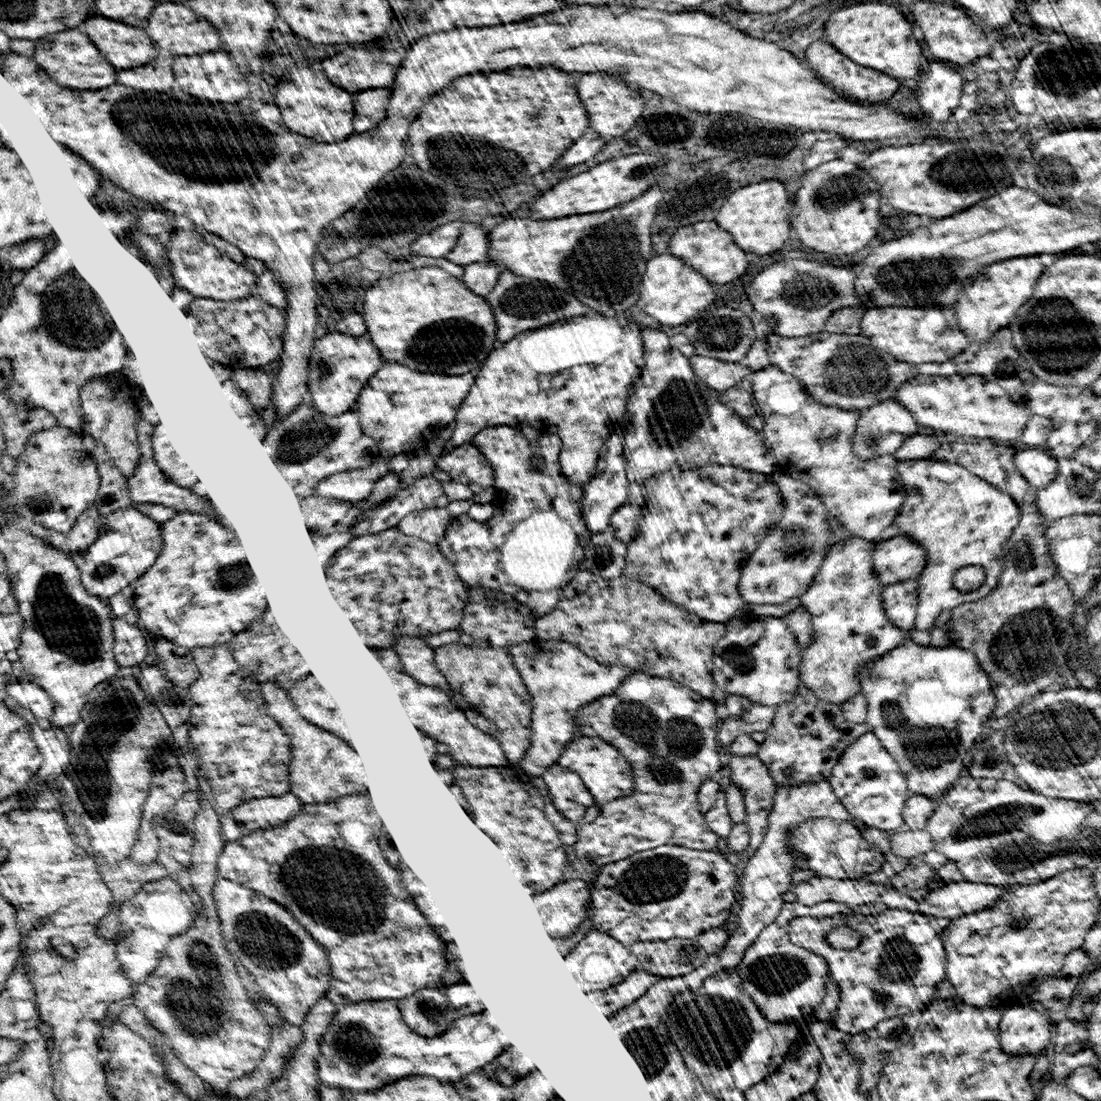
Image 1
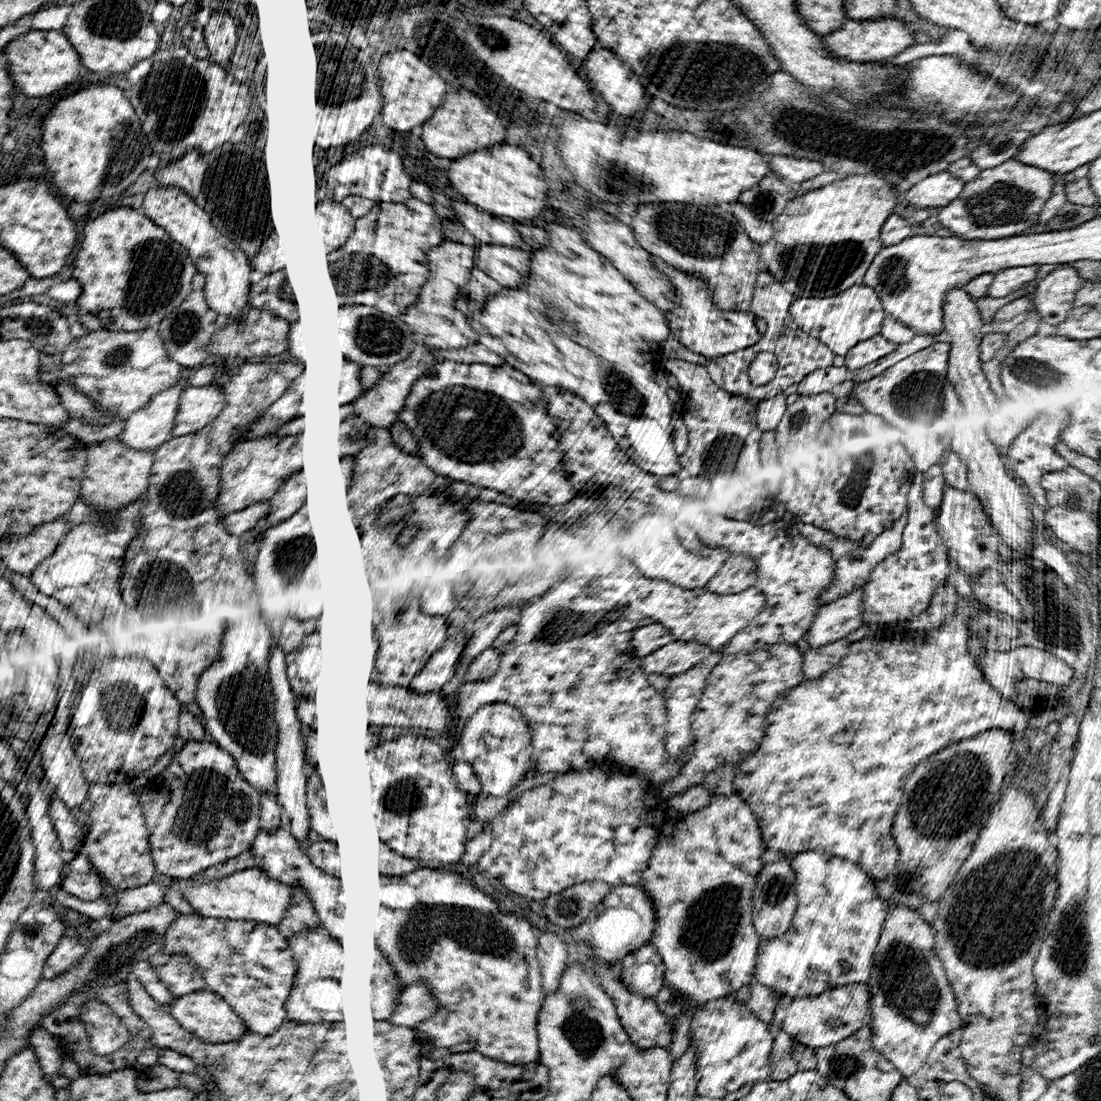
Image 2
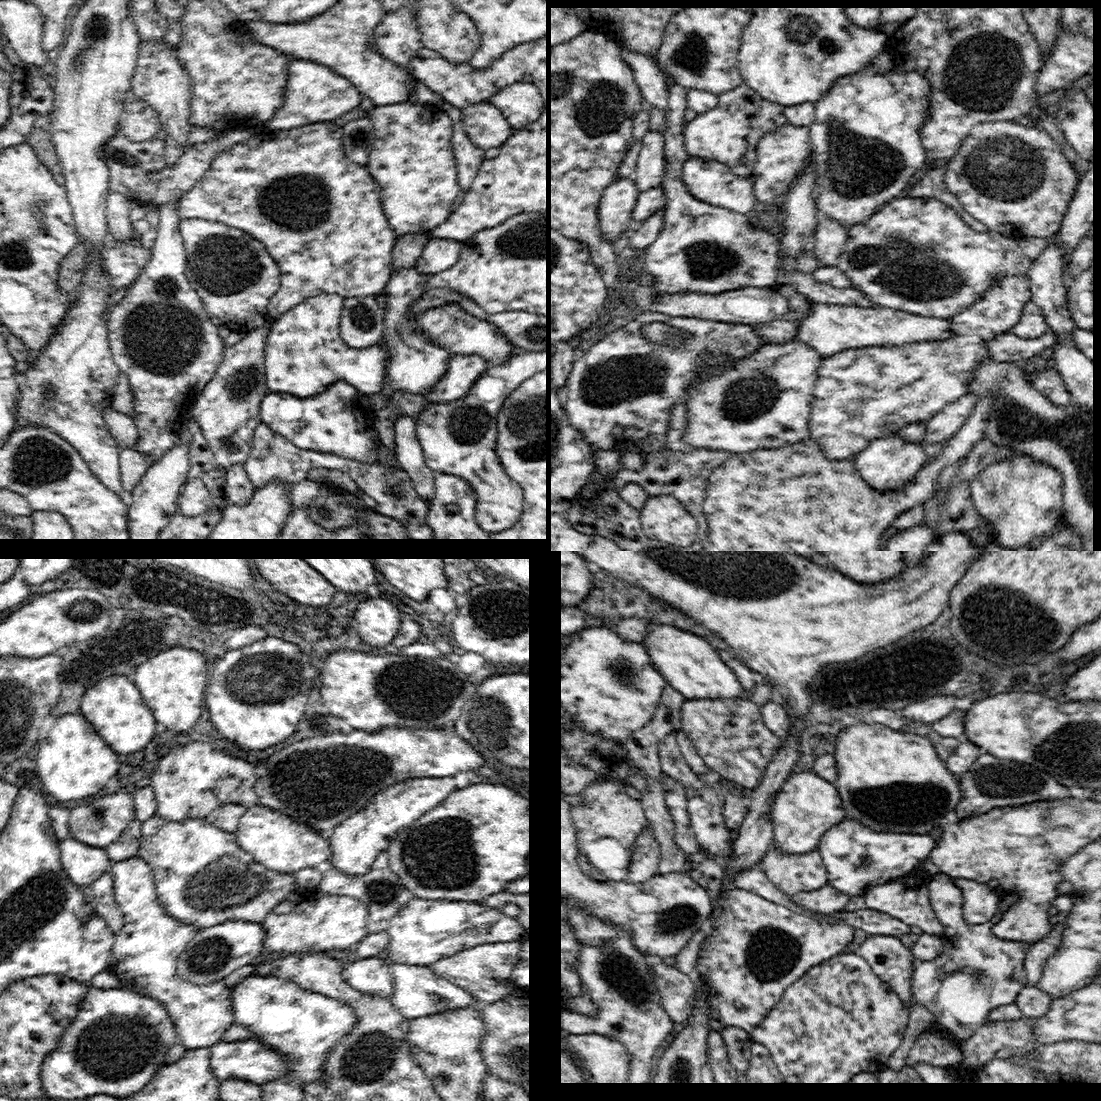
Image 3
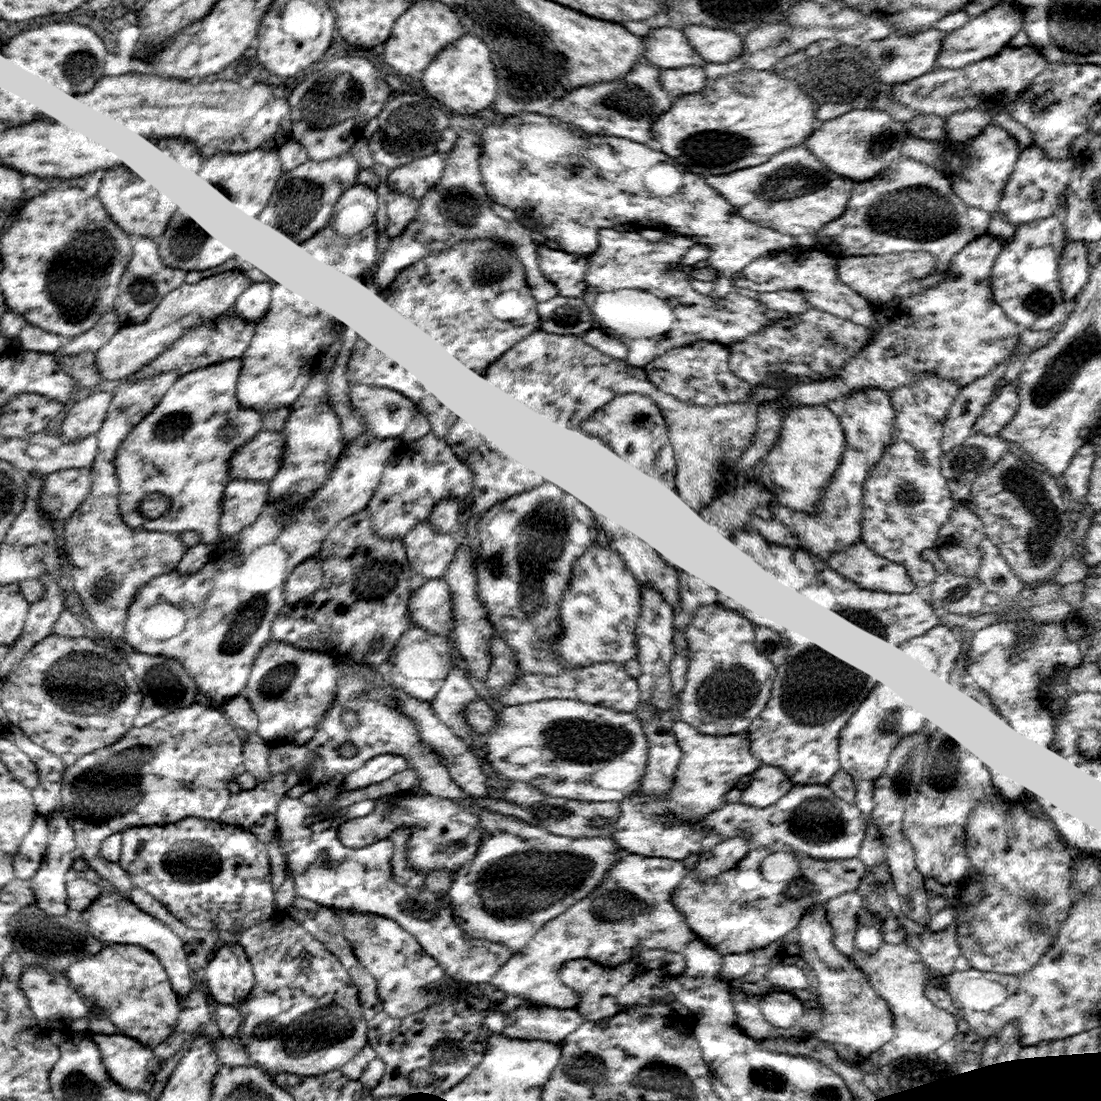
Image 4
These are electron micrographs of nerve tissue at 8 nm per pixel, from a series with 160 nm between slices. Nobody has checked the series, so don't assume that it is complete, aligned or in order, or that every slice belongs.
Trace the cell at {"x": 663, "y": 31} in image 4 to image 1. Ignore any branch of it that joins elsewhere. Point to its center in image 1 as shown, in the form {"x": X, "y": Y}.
{"x": 472, "y": 249}

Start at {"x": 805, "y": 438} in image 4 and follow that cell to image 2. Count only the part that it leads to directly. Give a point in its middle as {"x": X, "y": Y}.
{"x": 853, "y": 562}

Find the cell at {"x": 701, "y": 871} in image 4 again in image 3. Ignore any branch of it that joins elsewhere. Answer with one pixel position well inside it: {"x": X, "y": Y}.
{"x": 410, "y": 455}

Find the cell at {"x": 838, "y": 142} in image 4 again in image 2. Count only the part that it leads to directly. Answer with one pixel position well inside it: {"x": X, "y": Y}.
{"x": 918, "y": 275}

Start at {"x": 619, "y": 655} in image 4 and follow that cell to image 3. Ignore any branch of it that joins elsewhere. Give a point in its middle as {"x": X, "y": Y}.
{"x": 522, "y": 104}

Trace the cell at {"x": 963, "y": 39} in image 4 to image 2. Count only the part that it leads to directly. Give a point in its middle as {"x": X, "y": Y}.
{"x": 1063, "y": 147}

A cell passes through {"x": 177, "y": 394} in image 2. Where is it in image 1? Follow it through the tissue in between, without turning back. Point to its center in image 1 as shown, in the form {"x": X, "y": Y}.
{"x": 1075, "y": 490}

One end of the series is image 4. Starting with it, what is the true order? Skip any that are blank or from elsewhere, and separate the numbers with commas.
4, 1, 3, 2

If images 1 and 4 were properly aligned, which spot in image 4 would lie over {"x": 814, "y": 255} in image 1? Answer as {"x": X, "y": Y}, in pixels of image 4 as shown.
{"x": 315, "y": 70}

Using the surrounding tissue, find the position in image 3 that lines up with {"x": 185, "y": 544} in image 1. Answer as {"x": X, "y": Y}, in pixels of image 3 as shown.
{"x": 730, "y": 912}

